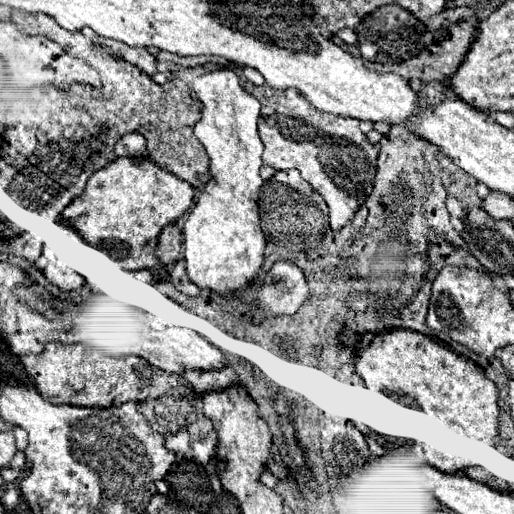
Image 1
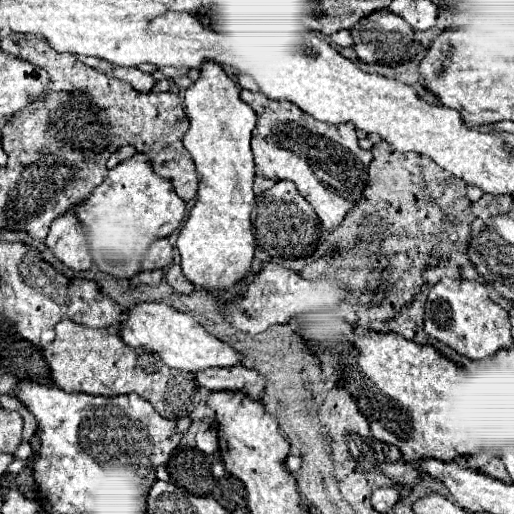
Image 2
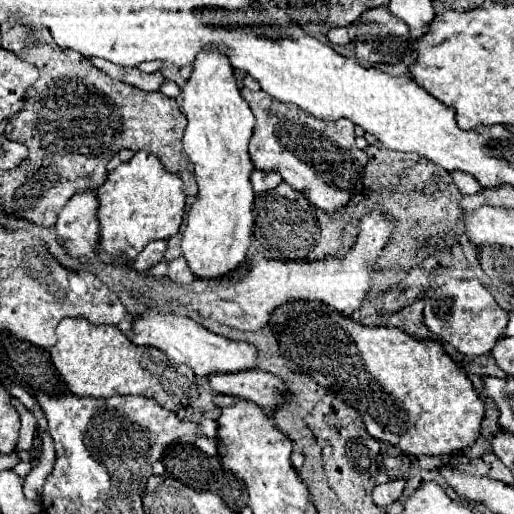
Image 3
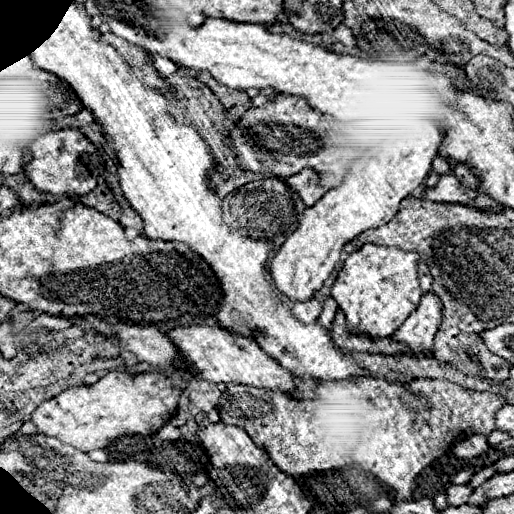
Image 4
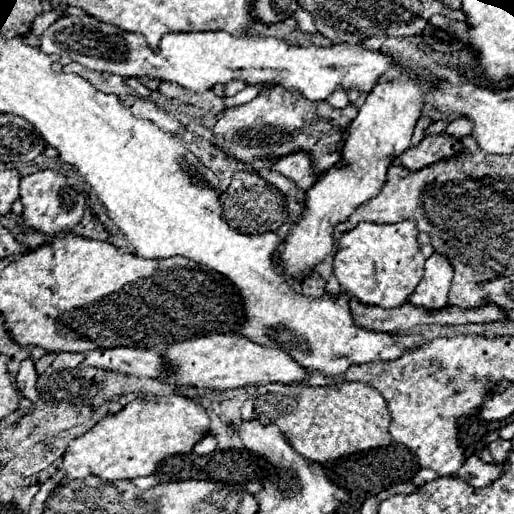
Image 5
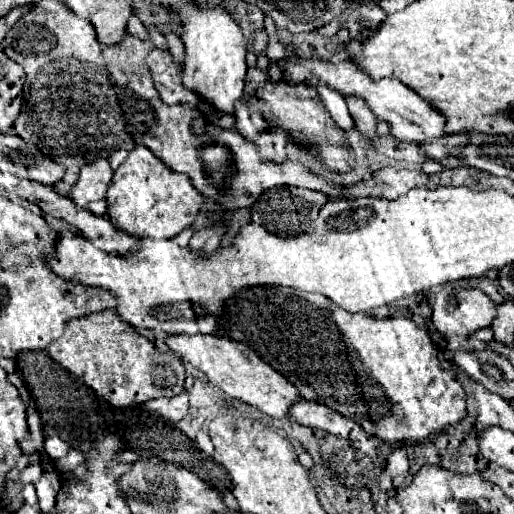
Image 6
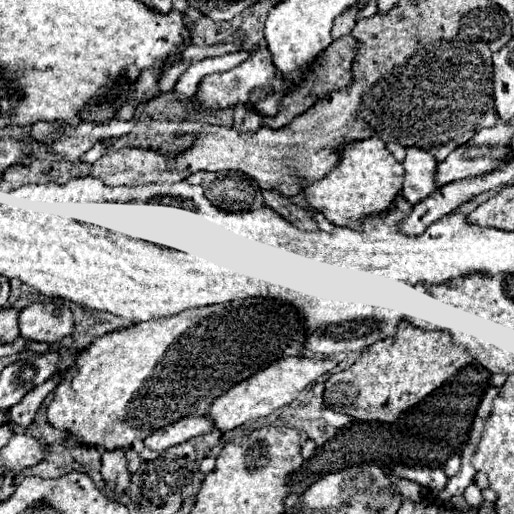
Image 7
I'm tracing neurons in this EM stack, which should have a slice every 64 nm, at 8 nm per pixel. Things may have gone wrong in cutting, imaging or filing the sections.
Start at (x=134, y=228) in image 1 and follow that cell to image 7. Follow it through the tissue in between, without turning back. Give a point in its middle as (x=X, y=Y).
(x=365, y=184)

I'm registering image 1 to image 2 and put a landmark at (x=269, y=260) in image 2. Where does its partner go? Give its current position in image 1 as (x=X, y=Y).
(x=275, y=249)

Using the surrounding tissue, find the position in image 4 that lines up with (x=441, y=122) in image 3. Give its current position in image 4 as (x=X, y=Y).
(x=207, y=33)

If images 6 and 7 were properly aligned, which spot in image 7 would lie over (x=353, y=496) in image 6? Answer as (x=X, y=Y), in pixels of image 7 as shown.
(x=158, y=504)

